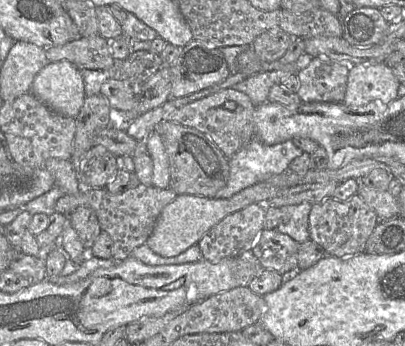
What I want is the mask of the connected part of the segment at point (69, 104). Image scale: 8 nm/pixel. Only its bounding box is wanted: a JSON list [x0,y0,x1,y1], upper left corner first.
[30,61,86,118]

